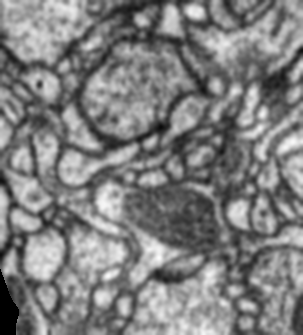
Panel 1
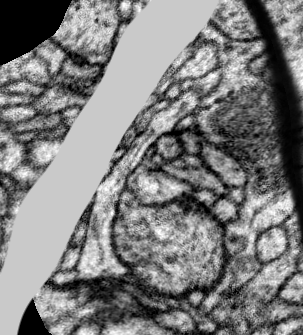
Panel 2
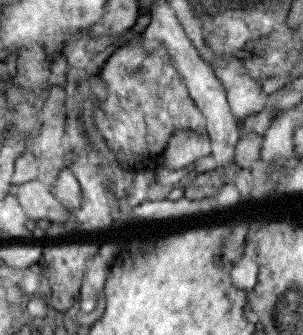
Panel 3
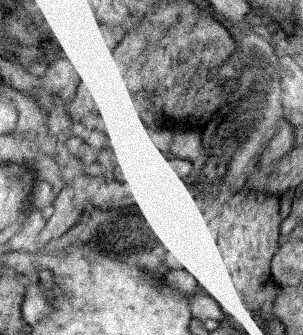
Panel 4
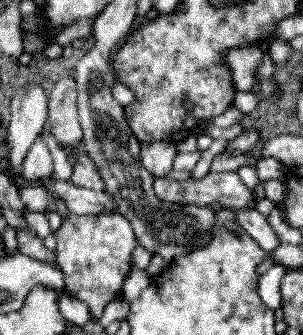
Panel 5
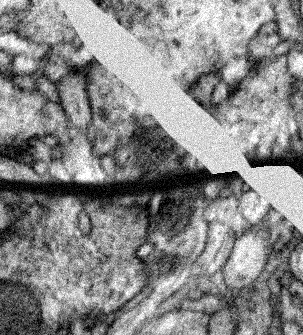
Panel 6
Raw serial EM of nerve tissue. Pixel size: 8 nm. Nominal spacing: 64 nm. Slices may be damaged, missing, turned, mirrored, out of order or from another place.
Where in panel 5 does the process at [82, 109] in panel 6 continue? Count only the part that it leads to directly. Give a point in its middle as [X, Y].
[256, 226]

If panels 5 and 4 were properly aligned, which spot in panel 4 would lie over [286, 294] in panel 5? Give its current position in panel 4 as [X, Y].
[16, 304]

